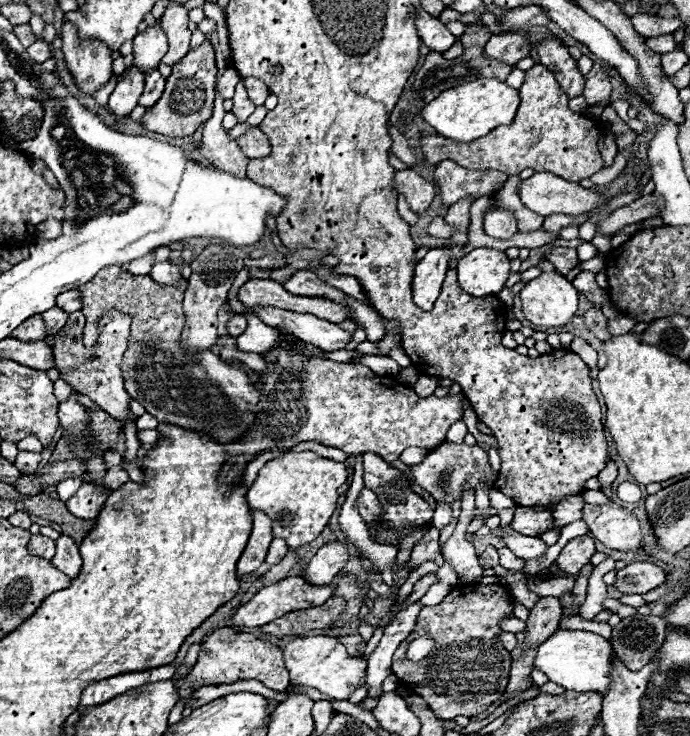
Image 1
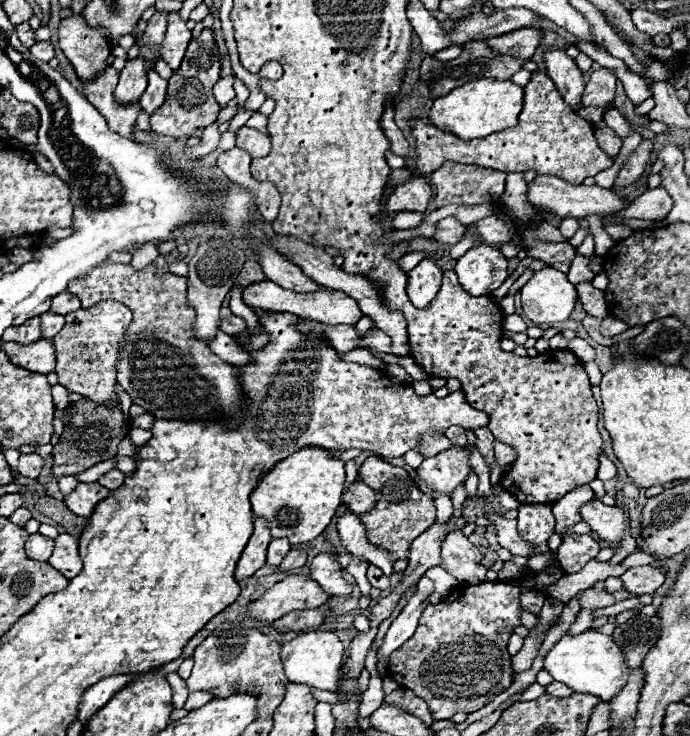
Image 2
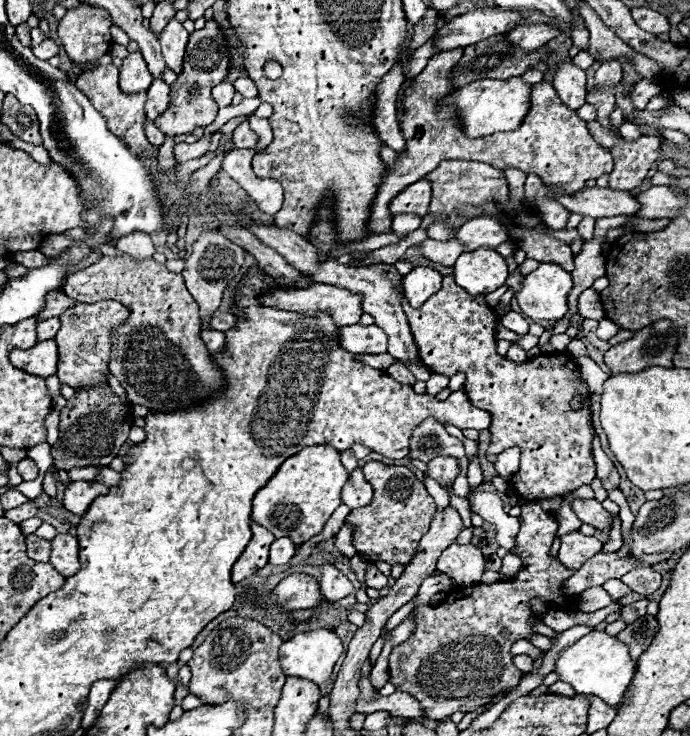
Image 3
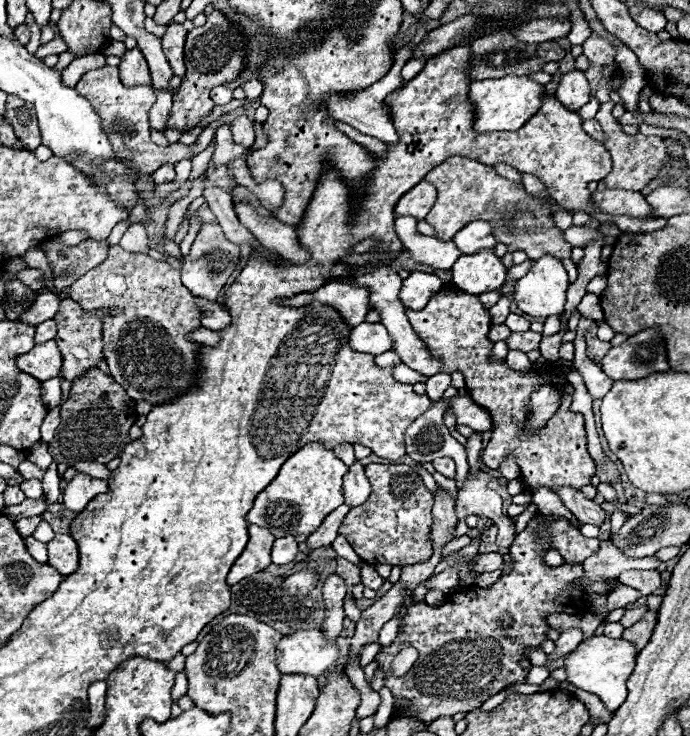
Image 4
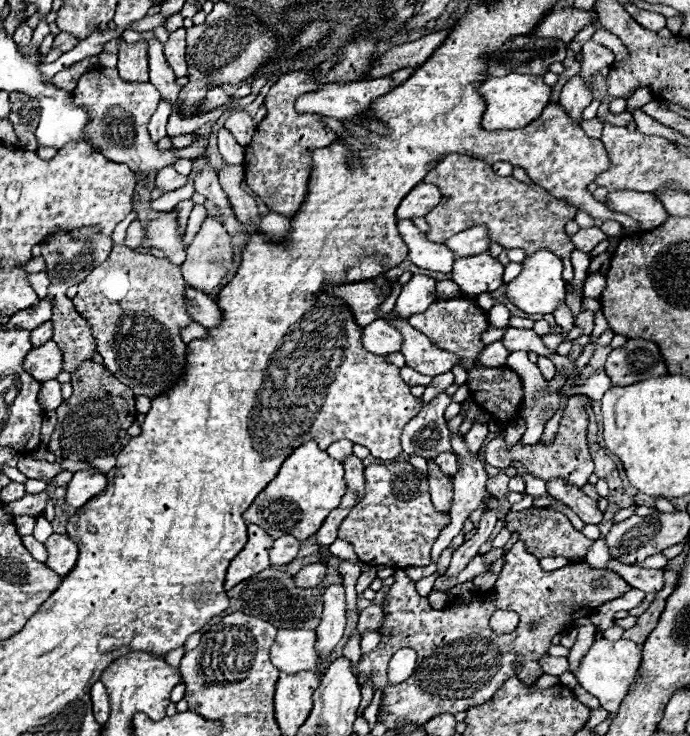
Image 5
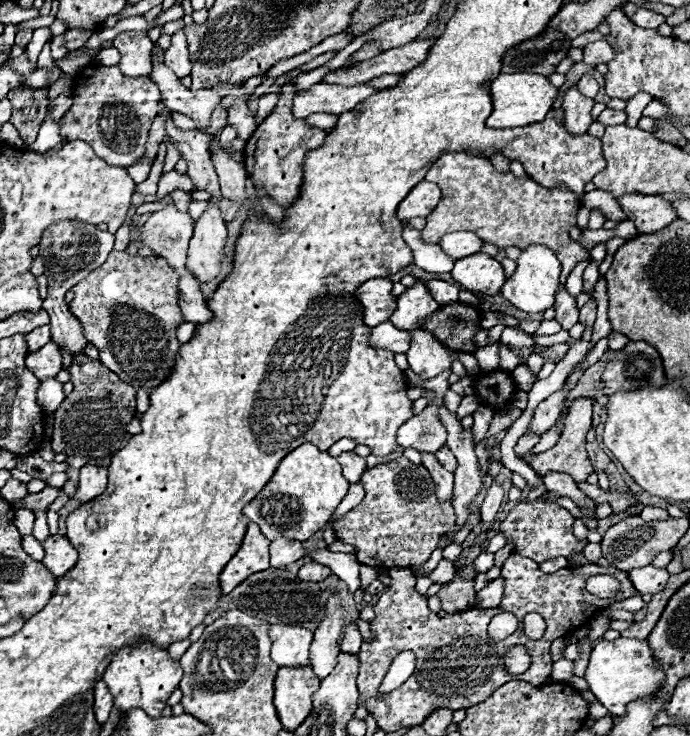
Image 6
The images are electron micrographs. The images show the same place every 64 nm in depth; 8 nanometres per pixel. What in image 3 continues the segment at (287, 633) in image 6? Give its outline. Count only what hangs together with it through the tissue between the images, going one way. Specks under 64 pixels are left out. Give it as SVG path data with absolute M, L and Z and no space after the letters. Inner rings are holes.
M332 630L300 632L280 646L280 666L286 676L306 678L324 684L342 654L342 642Z

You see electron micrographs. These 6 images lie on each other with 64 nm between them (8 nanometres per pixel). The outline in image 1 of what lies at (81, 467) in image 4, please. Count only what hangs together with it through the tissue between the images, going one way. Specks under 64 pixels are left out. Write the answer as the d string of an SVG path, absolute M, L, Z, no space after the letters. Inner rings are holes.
M114 466L114 468L110 468L108 472L106 472L106 476L104 476L104 486L106 488L110 488L110 490L118 490L122 484L126 484L130 478L128 478L128 474L126 474L126 470L122 470L120 466Z

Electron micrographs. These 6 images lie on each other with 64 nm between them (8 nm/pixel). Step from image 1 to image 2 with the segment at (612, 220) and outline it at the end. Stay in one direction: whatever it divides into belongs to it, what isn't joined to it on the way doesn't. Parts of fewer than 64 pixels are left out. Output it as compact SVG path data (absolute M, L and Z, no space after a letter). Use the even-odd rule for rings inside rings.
M658 186L646 190L626 210L618 212L616 216L638 218L638 220L664 220L664 216L668 216L670 210L672 210L672 198L662 186Z

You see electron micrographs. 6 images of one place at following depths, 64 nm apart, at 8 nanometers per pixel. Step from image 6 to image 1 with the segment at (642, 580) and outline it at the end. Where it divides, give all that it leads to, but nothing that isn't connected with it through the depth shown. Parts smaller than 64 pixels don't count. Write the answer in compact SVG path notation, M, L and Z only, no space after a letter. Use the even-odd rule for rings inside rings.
M632 562L626 568L618 570L616 588L622 594L646 594L660 584L664 584L666 572L662 566L652 562Z

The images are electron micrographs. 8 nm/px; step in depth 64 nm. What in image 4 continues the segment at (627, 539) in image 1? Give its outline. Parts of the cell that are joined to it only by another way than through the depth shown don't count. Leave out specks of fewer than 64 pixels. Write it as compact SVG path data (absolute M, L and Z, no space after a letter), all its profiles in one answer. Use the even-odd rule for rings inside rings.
M558 488L556 494L564 502L564 506L572 510L572 514L578 518L580 524L600 526L604 522L604 510L594 500L588 500L580 490Z

